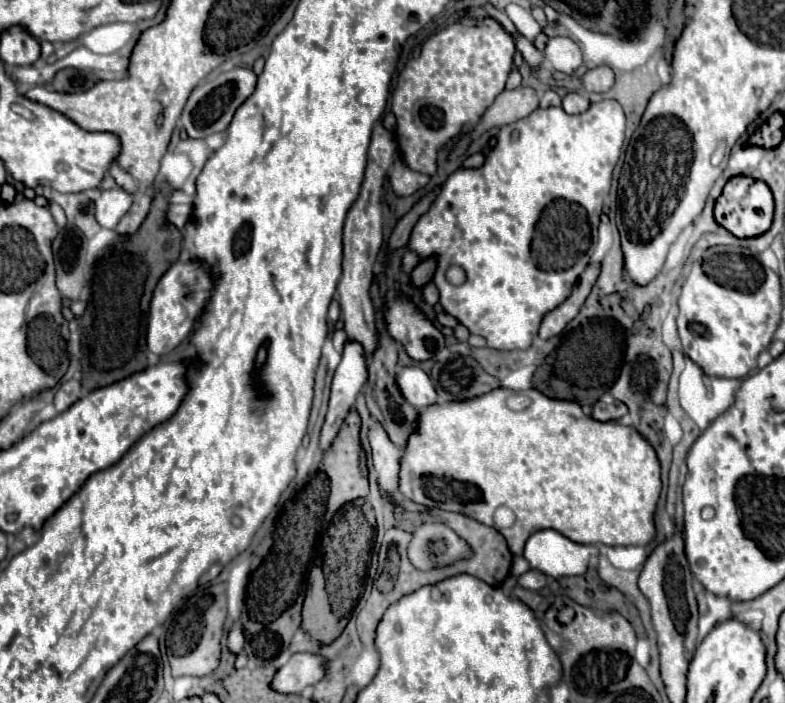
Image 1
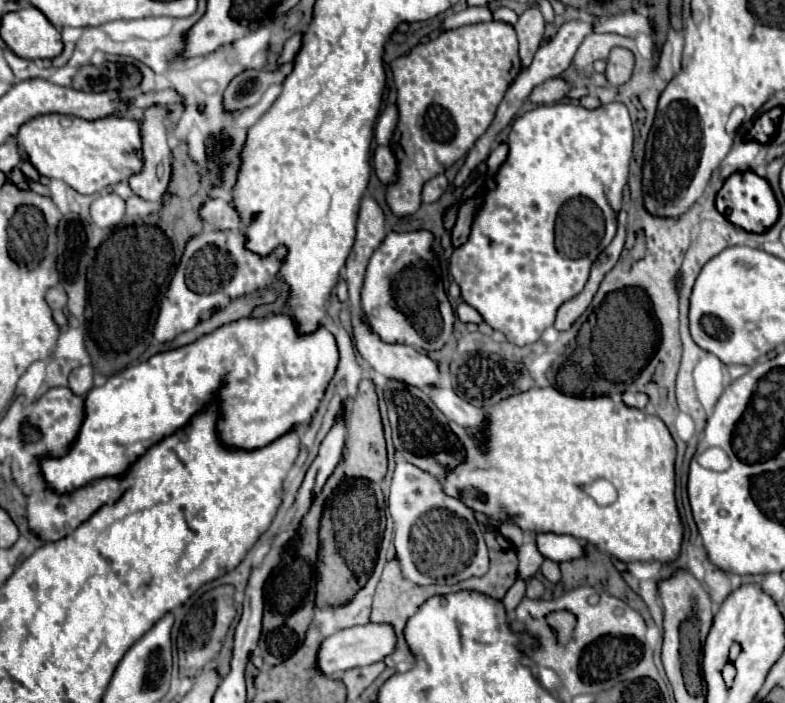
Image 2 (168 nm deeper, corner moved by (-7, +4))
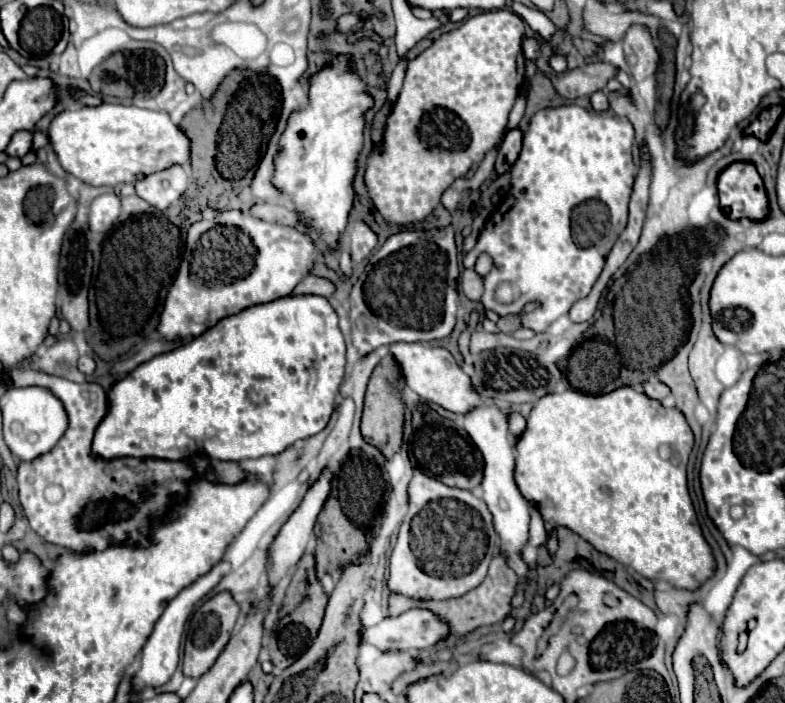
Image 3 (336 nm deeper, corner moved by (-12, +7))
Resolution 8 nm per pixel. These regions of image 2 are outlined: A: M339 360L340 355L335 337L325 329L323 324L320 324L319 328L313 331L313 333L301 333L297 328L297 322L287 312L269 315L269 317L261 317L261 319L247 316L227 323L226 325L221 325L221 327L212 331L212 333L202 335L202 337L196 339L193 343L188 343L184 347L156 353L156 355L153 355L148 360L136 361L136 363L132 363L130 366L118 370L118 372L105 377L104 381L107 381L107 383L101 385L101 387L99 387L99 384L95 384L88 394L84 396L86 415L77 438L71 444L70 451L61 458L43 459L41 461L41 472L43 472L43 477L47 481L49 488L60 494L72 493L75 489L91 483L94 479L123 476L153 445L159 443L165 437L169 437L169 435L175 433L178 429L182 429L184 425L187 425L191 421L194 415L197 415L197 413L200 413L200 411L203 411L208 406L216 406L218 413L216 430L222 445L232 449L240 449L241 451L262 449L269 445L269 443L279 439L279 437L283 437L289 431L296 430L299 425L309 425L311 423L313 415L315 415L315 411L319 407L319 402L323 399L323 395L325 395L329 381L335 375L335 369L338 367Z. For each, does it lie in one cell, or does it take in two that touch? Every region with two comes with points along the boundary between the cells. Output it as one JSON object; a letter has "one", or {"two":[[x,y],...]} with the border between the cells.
{"A":"one"}

